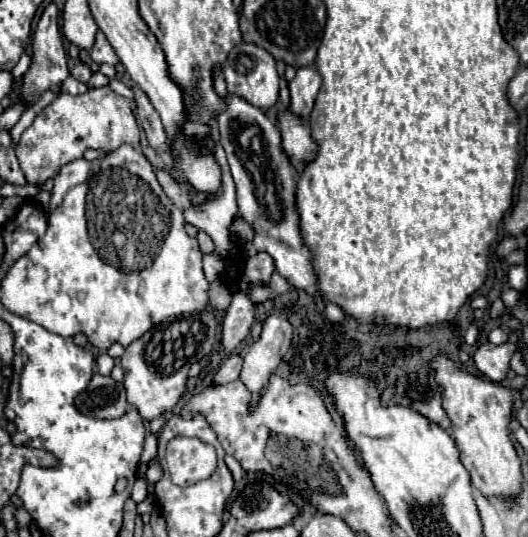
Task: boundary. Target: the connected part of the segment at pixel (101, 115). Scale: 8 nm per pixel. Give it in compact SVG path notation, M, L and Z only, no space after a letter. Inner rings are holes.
M99 87L99 89L87 89L87 93L83 95L69 95L69 93L59 93L55 97L55 101L51 101L31 123L31 127L27 127L21 135L21 141L17 145L17 159L21 163L21 169L27 177L27 181L31 185L35 183L45 183L47 179L55 177L59 173L59 169L63 165L67 165L69 161L81 159L83 153L87 149L97 149L103 153L111 153L115 149L119 149L119 145L131 145L131 147L139 147L139 127L133 115L133 109L129 105L129 99L117 95L111 87Z

